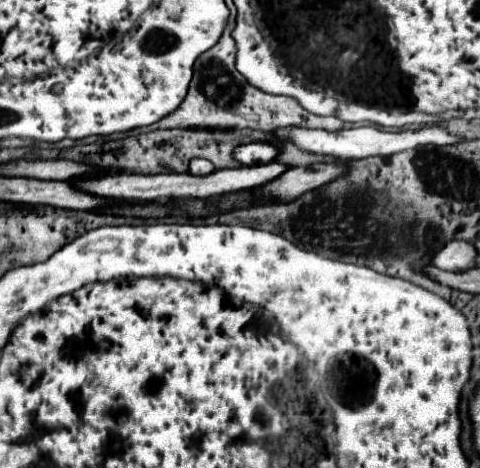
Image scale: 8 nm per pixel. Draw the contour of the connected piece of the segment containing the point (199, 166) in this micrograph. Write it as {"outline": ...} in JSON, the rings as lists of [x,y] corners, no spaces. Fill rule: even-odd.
{"outline":[[[193,158],[191,164],[189,164],[189,172],[193,176],[205,176],[205,174],[211,174],[215,168],[211,166],[209,160],[203,160],[203,158]]]}

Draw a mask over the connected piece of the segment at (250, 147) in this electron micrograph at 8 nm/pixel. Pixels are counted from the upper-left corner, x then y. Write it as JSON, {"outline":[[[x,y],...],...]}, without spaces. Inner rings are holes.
{"outline":[[[251,142],[251,144],[243,144],[237,146],[233,150],[233,158],[237,162],[241,162],[243,166],[257,166],[257,164],[267,164],[275,158],[277,148],[271,144],[263,144],[263,142]]]}

